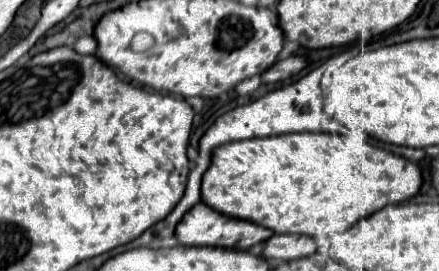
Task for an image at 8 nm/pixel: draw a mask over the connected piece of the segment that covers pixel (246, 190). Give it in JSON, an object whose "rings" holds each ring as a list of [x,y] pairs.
{"rings":[[[306,132],[252,138],[218,146],[214,150],[210,168],[202,176],[202,202],[224,216],[270,228],[274,234],[304,234],[318,238],[344,232],[380,208],[412,198],[420,184],[420,168],[414,162],[380,150],[362,138]]]}

